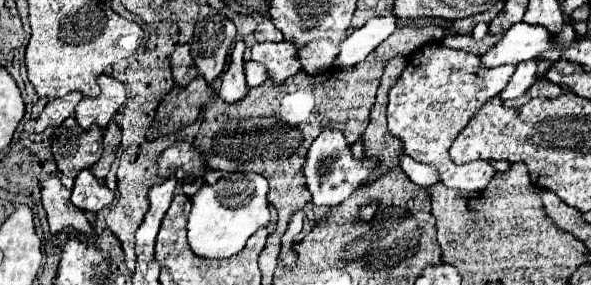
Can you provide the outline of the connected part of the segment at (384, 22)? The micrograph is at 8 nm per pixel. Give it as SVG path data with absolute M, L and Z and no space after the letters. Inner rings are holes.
M376 16L370 22L366 22L362 28L354 30L342 44L340 44L340 54L334 62L338 68L346 66L356 66L362 62L370 50L374 50L380 42L384 42L390 34L396 30L396 16Z

